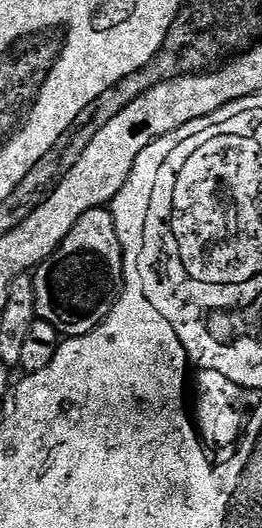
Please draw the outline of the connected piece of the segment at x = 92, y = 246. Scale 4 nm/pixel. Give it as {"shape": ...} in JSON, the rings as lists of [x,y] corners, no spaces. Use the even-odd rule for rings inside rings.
{"shape":[[[93,208],[68,230],[64,242],[32,272],[36,300],[35,317],[55,328],[59,337],[88,334],[114,305],[122,278],[122,247],[113,211]]]}

